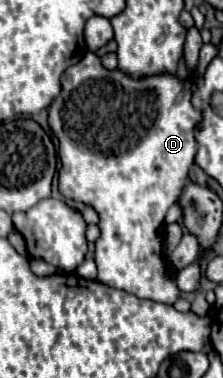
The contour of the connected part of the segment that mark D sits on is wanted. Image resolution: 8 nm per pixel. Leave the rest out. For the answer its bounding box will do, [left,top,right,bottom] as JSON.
[49,52,199,306]

